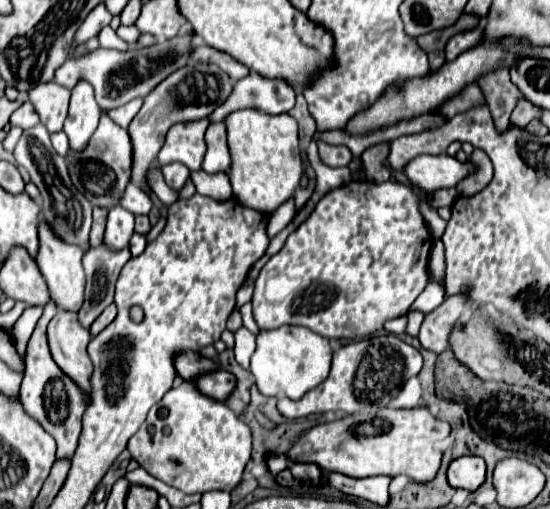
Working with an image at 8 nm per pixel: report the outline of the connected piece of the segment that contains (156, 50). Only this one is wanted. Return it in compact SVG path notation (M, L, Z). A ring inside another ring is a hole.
M182 34L174 36L162 44L154 44L150 48L130 48L126 52L118 50L106 50L106 48L96 48L84 56L78 58L68 58L58 70L56 70L56 82L74 88L80 80L92 84L96 102L102 108L102 112L108 112L112 108L124 106L134 98L144 98L150 94L166 76L176 72L178 68L184 68L188 64L188 58L198 44L198 38L194 34Z

